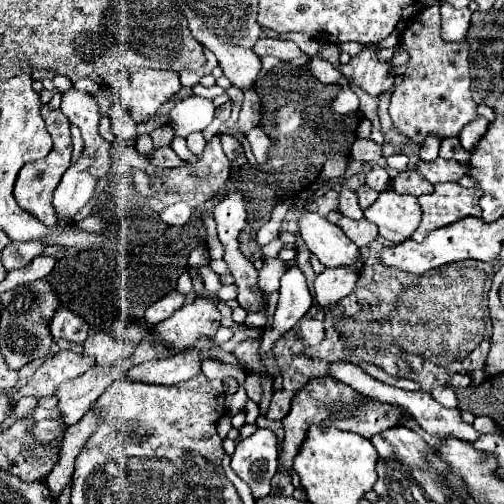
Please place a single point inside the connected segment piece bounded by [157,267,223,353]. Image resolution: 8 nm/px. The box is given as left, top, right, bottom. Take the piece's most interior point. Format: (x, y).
(201, 317)

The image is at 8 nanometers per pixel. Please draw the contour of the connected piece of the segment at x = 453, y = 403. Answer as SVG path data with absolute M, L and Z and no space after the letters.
M451 387L433 389L433 391L431 391L431 397L433 397L437 403L441 403L443 407L449 407L449 409L457 407L457 399L455 399L455 393L453 393Z

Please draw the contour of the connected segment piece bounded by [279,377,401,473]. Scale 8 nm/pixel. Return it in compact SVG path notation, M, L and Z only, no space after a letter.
M319 377L319 379L311 379L303 389L299 389L293 397L293 403L291 403L291 411L289 415L283 419L283 429L285 429L285 439L283 439L283 445L281 445L281 453L279 453L279 471L283 473L289 473L291 471L291 465L293 465L293 459L295 455L299 453L305 437L307 437L307 429L311 425L321 425L321 427L327 427L327 425L335 425L343 431L353 431L353 433L359 433L367 439L371 439L373 435L393 427L393 425L399 425L401 423L401 417L399 417L399 407L393 407L393 405L387 405L387 403L379 403L379 401L369 401L369 405L363 405L357 397L355 397L355 391L333 379L333 377Z

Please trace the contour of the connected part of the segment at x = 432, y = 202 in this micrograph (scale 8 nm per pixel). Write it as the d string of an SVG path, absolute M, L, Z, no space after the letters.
M459 183L435 185L433 193L419 197L423 219L411 237L415 241L423 241L431 231L451 225L463 217L481 217L481 195L483 193L479 193L479 189L465 189Z

